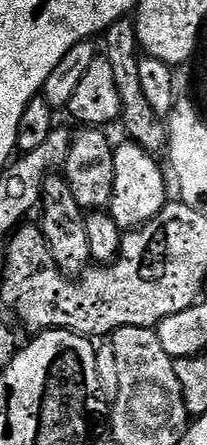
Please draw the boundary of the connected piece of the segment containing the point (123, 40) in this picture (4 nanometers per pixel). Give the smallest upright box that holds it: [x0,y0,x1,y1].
[101,16,167,153]

